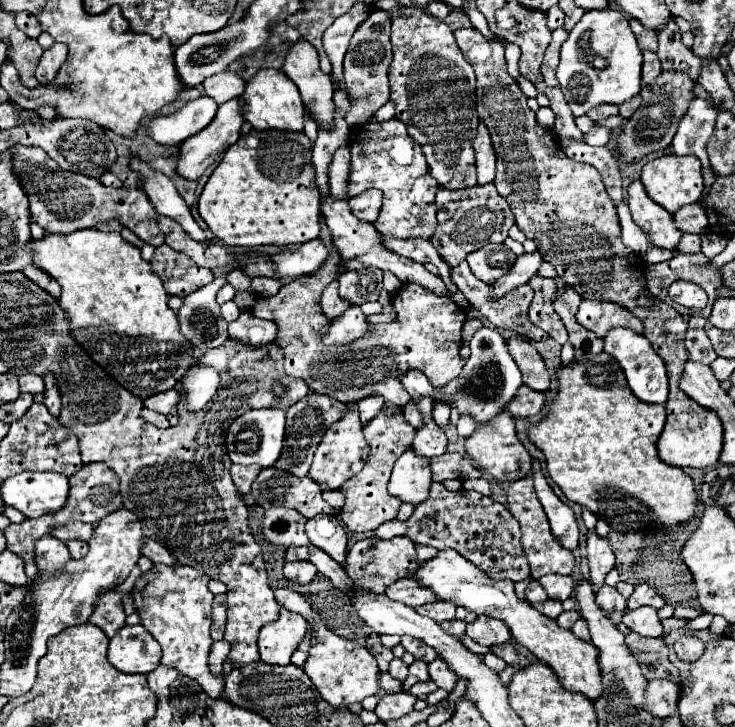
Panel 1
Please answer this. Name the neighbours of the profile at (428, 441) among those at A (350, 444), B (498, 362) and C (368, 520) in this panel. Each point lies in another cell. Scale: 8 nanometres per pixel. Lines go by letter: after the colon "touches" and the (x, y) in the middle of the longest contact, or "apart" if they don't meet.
A: apart
B: touches (426, 398)
C: touches (412, 437)

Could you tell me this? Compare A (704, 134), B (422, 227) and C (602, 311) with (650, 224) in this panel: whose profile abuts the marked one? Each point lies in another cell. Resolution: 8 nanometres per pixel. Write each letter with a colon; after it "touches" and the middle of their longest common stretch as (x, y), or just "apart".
A: apart
B: apart
C: apart

